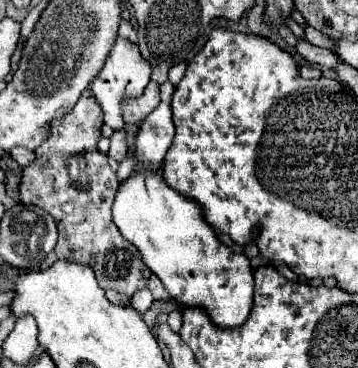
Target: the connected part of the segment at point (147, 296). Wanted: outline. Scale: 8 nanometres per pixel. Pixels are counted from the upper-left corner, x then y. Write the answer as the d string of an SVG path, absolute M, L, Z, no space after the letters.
M141 289L131 297L131 307L137 309L137 313L145 313L153 305L153 295L149 289Z

